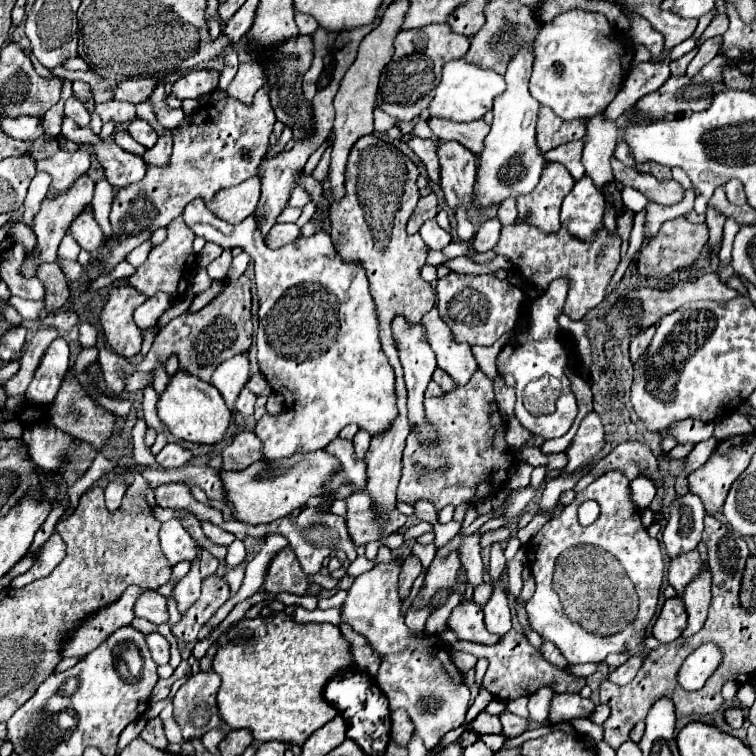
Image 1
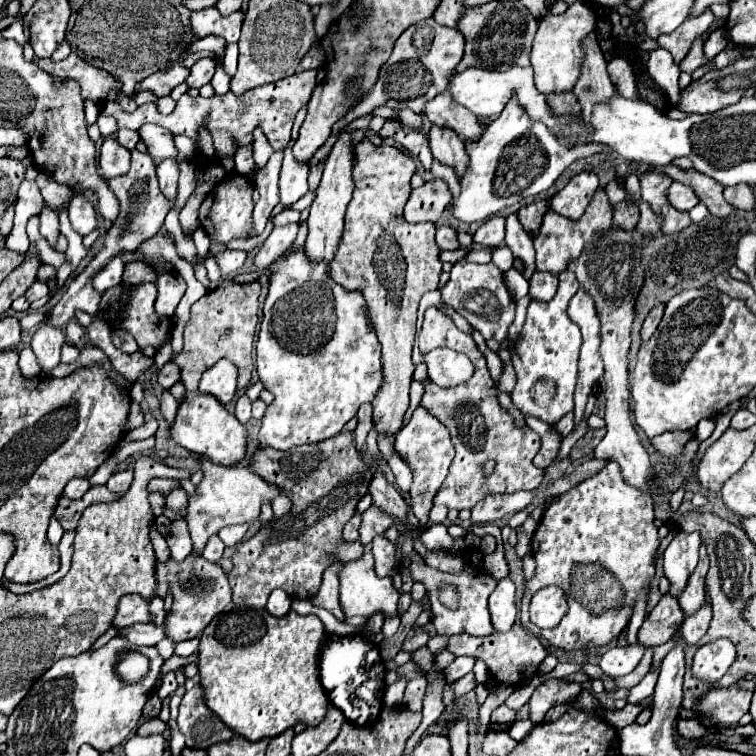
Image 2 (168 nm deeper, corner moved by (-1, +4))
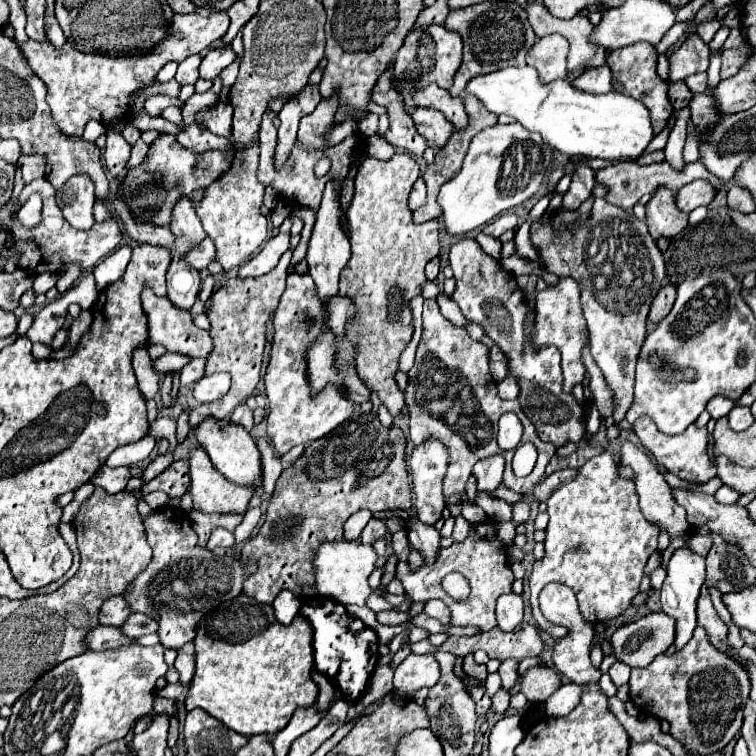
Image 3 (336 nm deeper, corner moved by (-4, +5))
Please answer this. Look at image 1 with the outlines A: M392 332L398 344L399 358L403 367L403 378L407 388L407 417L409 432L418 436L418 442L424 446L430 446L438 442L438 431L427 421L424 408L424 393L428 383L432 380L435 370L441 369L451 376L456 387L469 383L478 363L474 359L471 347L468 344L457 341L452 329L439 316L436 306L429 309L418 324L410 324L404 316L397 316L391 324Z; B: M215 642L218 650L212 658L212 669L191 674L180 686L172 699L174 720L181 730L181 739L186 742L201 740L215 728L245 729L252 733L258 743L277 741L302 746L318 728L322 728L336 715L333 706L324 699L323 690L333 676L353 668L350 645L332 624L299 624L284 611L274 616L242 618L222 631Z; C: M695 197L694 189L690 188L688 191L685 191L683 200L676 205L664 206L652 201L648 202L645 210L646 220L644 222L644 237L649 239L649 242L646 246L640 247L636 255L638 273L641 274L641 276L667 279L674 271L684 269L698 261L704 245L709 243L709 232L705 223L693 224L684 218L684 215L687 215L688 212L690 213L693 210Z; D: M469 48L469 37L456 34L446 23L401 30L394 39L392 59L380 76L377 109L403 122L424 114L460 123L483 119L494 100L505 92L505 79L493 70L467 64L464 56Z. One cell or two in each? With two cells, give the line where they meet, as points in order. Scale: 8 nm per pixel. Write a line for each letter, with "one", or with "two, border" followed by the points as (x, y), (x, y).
A: two, border (419, 322), (423, 329), (425, 341), (435, 353), (437, 368)
B: two, border (211, 670), (219, 675), (220, 685), (217, 688), (216, 704), (220, 718), (226, 727)
C: two, border (683, 217), (679, 216), (668, 219), (659, 228), (657, 234), (649, 240)
D: two, border (463, 59), (450, 60), (442, 67), (440, 80), (434, 89), (426, 113)

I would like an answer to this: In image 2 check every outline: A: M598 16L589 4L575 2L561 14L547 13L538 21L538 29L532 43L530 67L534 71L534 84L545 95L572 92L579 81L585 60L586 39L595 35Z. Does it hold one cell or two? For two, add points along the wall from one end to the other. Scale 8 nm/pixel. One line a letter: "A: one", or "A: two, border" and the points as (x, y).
A: one

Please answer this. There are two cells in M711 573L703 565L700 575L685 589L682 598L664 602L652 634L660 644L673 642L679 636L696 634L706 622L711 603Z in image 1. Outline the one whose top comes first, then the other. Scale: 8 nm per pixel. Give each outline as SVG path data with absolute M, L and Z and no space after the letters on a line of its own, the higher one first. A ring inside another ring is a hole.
M703 565L700 575L685 589L683 600L688 617L687 626L682 637L696 634L706 622L711 603L711 573L707 565Z
M677 597L667 599L659 614L652 634L660 644L668 644L681 636L687 626L688 617L683 600Z

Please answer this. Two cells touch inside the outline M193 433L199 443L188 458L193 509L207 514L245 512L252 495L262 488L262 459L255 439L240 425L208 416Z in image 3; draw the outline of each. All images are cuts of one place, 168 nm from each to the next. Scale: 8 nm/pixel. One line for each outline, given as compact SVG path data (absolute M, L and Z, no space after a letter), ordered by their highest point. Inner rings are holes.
M206 417L198 427L194 428L199 446L208 453L212 465L223 477L240 486L252 486L255 491L262 488L262 459L255 439L249 431L240 425L228 421L217 421L215 418Z
M202 446L190 451L190 495L193 509L202 513L242 513L255 493L252 486L240 486L218 472Z

